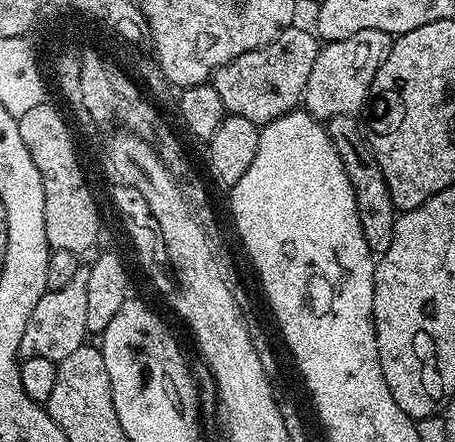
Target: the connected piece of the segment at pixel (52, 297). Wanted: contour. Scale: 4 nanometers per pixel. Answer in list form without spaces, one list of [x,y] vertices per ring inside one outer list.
[[[82,266],[78,274],[62,290],[49,288],[38,298],[38,306],[30,310],[30,318],[26,318],[26,330],[22,330],[20,339],[20,356],[37,356],[59,361],[74,354],[74,350],[86,343],[89,335],[86,326],[86,282],[88,281],[88,268]]]

